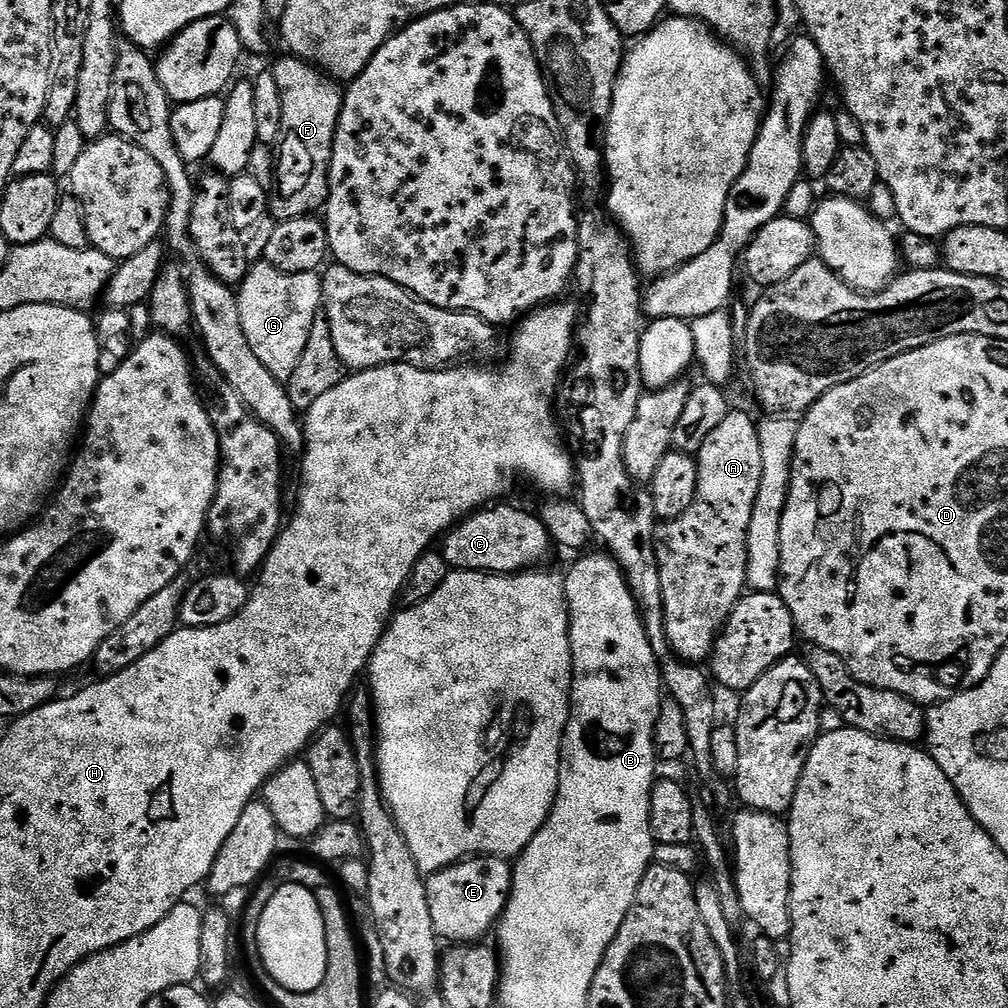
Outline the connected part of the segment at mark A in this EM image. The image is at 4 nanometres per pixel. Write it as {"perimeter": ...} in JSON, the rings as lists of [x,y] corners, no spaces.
{"perimeter":[[[729,410],[724,421],[711,432],[710,438],[706,438],[706,442],[700,448],[700,451],[695,453],[696,465],[698,466],[698,490],[694,494],[694,503],[690,506],[690,510],[686,510],[686,514],[682,514],[673,520],[657,523],[656,557],[662,574],[662,598],[666,610],[666,634],[673,653],[682,660],[704,662],[711,657],[712,647],[716,645],[716,639],[720,636],[721,630],[724,629],[724,624],[730,618],[730,614],[737,602],[740,601],[741,596],[745,595],[748,582],[746,578],[746,562],[748,561],[746,534],[750,530],[750,514],[754,514],[754,498],[758,498],[758,486],[762,483],[762,446],[758,442],[759,433],[760,430],[755,419],[752,421],[744,412]]]}

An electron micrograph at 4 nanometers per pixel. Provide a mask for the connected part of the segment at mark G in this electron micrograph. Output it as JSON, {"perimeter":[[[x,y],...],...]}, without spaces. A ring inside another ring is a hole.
{"perimeter":[[[266,262],[259,263],[249,267],[246,278],[238,285],[238,314],[242,314],[242,331],[258,362],[274,378],[287,382],[302,358],[302,350],[306,350],[314,318],[321,315],[324,282],[319,271],[290,274]]]}

